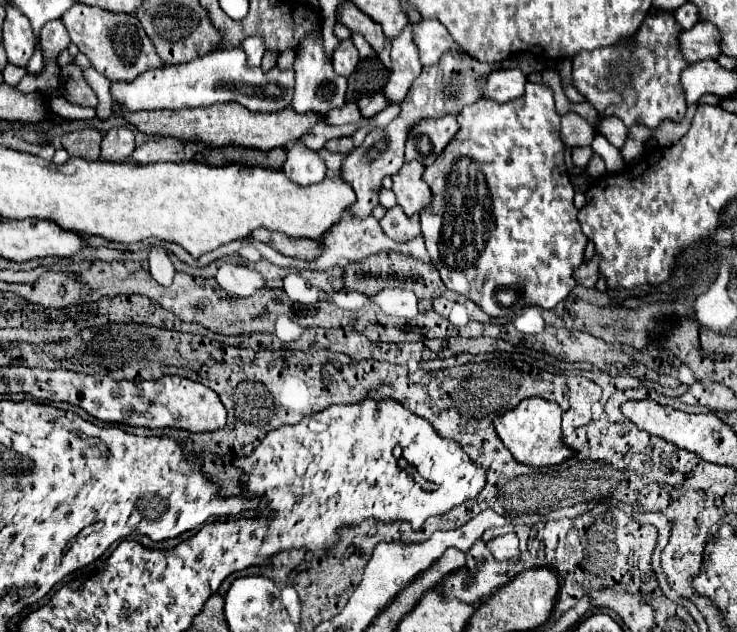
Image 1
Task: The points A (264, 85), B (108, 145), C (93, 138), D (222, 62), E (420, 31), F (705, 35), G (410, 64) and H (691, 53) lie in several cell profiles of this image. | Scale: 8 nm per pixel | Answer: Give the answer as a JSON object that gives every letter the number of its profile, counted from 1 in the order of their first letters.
{"A":1,"B":2,"C":3,"D":1,"E":4,"F":5,"G":6,"H":5}

